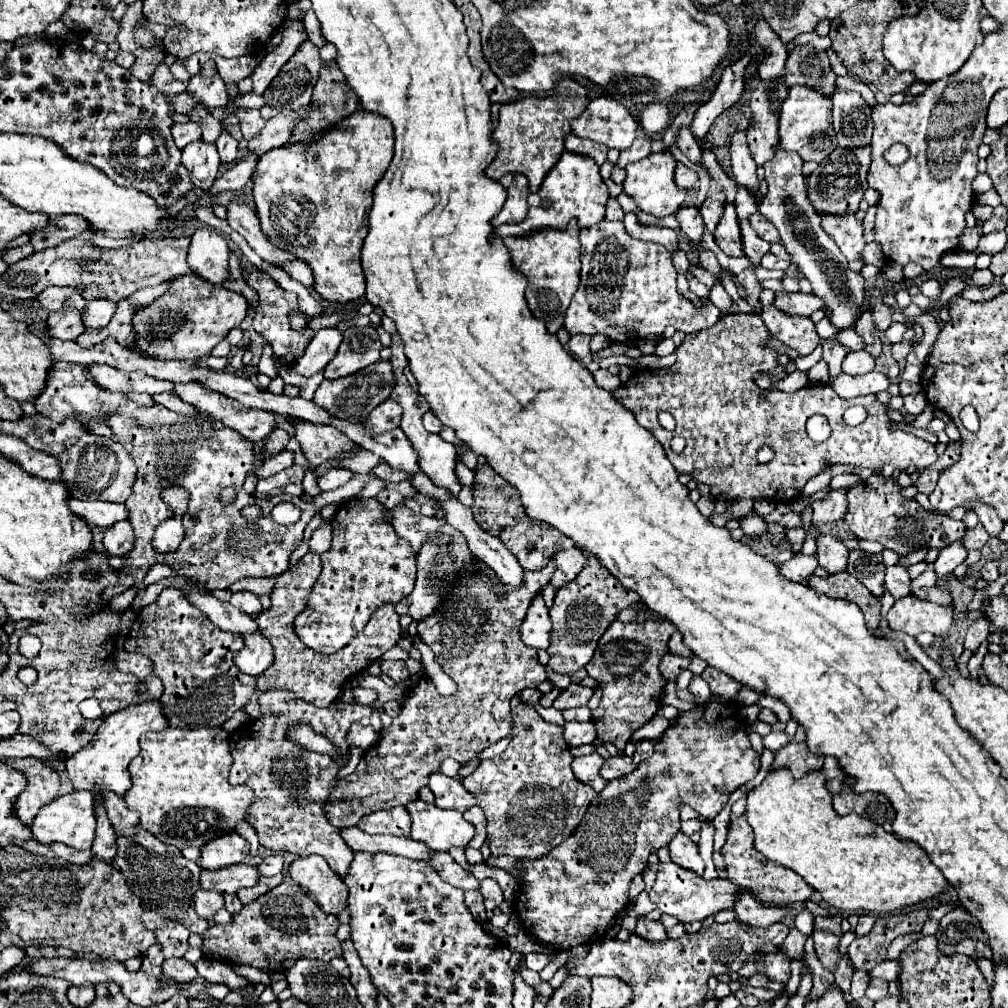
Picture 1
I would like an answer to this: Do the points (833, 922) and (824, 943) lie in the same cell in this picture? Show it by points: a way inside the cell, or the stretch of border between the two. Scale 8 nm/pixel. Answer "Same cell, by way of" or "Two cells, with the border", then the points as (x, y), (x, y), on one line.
Two cells, with the border (815, 929), (828, 930), (840, 937)

